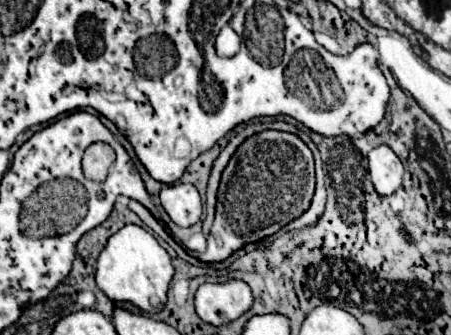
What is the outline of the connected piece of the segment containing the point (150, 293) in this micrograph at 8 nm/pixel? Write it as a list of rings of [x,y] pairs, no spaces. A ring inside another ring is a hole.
[[[127,224],[109,238],[99,256],[95,276],[99,290],[103,290],[109,300],[129,302],[147,314],[157,314],[167,304],[167,290],[173,278],[173,266],[169,254],[159,246],[153,234],[135,224]]]

